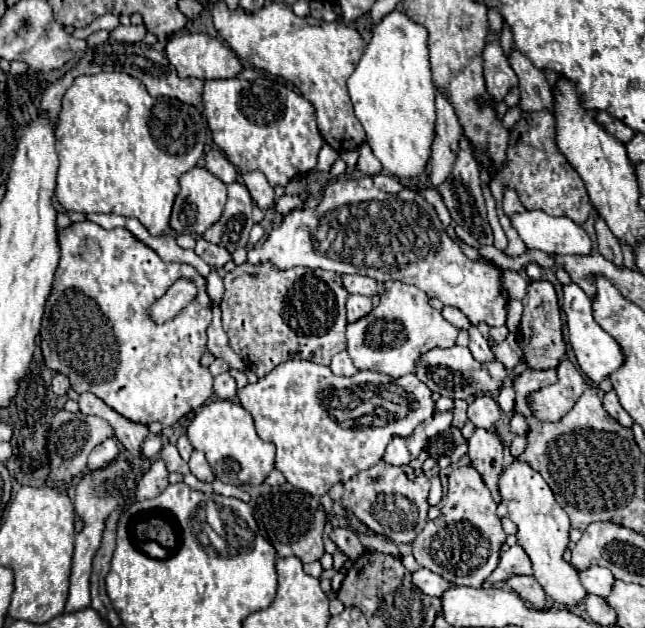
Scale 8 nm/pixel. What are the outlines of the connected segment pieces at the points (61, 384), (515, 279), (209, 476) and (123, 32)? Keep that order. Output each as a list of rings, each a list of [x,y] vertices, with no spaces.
[[[55,373],[53,381],[51,381],[51,387],[53,387],[55,395],[67,395],[67,391],[69,391],[69,379],[63,373]]]
[[[503,269],[501,283],[503,283],[503,289],[505,289],[509,299],[523,299],[525,289],[527,289],[527,277],[525,275],[519,275],[515,271],[505,271]]]
[[[193,451],[191,459],[189,459],[189,469],[203,483],[213,483],[215,481],[215,475],[213,475],[213,471],[211,471],[211,467],[205,461],[205,455],[201,451]]]
[[[119,25],[117,29],[111,31],[111,37],[117,41],[125,41],[125,43],[141,43],[143,37],[147,35],[147,27],[145,25]]]

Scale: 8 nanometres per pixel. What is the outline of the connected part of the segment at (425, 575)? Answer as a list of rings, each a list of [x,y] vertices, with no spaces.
[[[419,569],[417,573],[413,573],[413,583],[425,595],[433,595],[433,597],[443,597],[443,593],[451,589],[451,583],[447,583],[441,575],[435,575],[433,571],[427,569]]]

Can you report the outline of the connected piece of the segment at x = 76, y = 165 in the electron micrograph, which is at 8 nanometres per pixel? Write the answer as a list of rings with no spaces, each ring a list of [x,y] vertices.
[[[113,71],[81,75],[73,81],[63,97],[55,137],[59,155],[55,197],[67,211],[135,217],[151,235],[161,235],[169,229],[173,199],[179,191],[179,177],[191,171],[203,155],[207,121],[197,107],[171,97],[151,97],[139,79]]]

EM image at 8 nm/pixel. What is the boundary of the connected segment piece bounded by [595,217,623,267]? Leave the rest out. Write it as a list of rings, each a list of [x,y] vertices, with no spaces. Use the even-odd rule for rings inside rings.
[[[597,217],[597,221],[595,221],[595,231],[597,231],[599,253],[605,259],[611,259],[611,263],[615,263],[617,267],[623,267],[623,255],[621,255],[619,241],[615,239],[615,235],[609,231],[609,227],[605,225],[605,221],[601,217]]]

